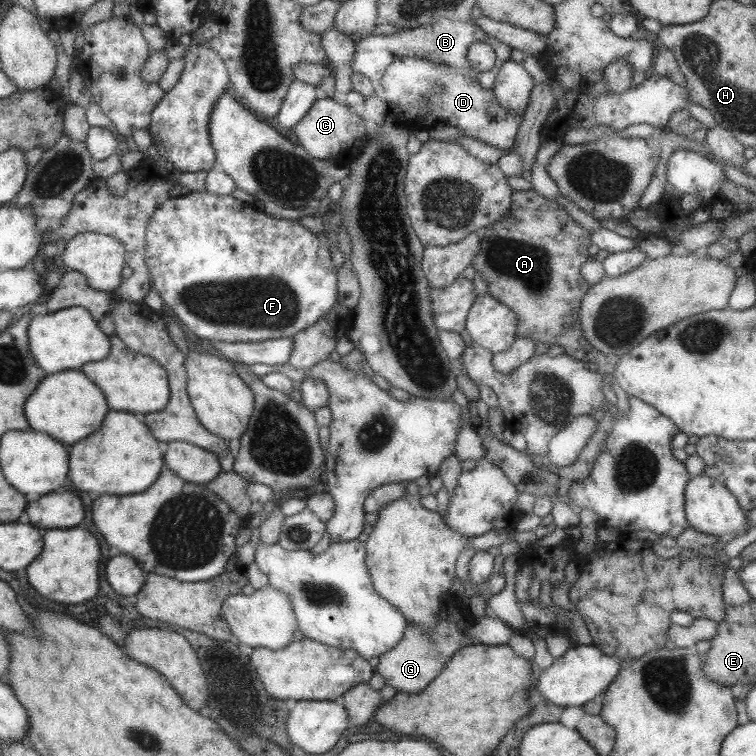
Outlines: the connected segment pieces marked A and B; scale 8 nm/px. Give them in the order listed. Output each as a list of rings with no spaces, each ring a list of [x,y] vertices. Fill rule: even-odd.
[[[532,188],[526,191],[512,192],[509,215],[491,225],[481,241],[475,258],[471,259],[474,272],[481,274],[487,283],[487,295],[503,303],[515,312],[515,338],[529,337],[536,343],[547,342],[548,346],[559,344],[563,347],[563,354],[575,360],[599,364],[601,372],[613,374],[619,356],[603,354],[595,350],[583,338],[582,328],[578,319],[579,308],[583,296],[588,292],[590,284],[583,280],[579,268],[590,258],[587,247],[590,245],[589,231],[583,229],[572,217],[567,215],[562,205],[553,198],[544,198]]]
[[[439,18],[438,20],[433,20],[430,24],[421,24],[421,26],[417,26],[416,28],[399,29],[394,34],[381,34],[378,36],[370,34],[357,37],[355,41],[356,46],[351,60],[351,70],[359,72],[362,76],[367,76],[373,83],[380,82],[387,65],[392,64],[396,59],[414,57],[455,68],[455,72],[466,75],[480,88],[490,90],[495,83],[500,66],[510,59],[512,51],[509,46],[483,33],[475,24],[460,22],[459,20],[448,20],[447,18]],[[478,42],[491,45],[491,49],[493,49],[496,55],[494,65],[487,72],[475,72],[466,60],[466,51],[469,46]]]

